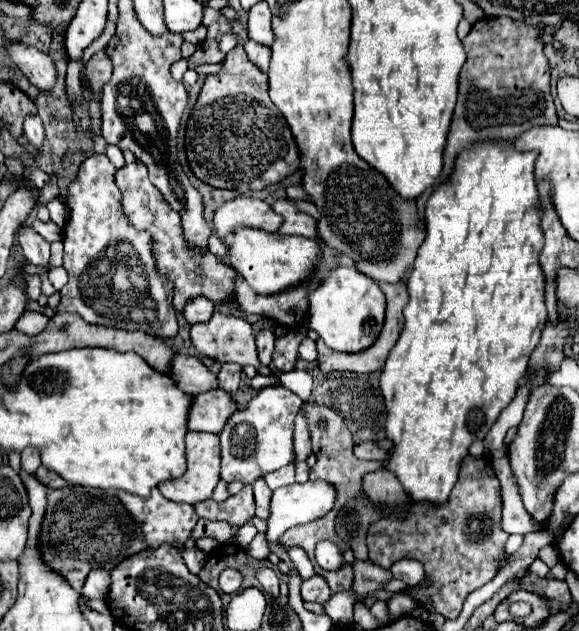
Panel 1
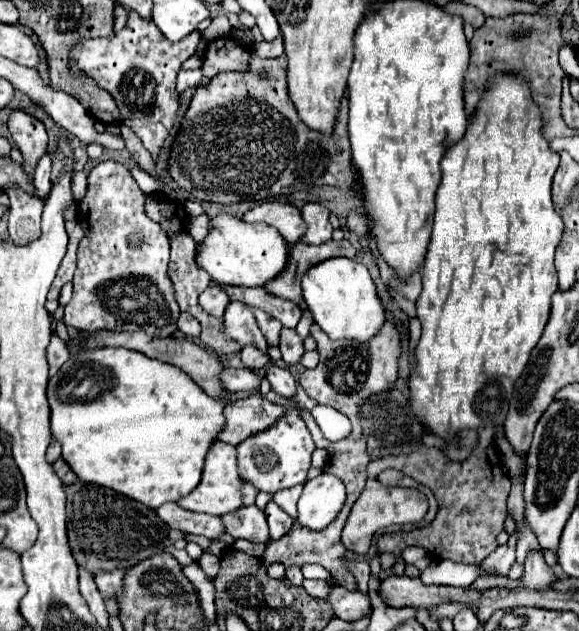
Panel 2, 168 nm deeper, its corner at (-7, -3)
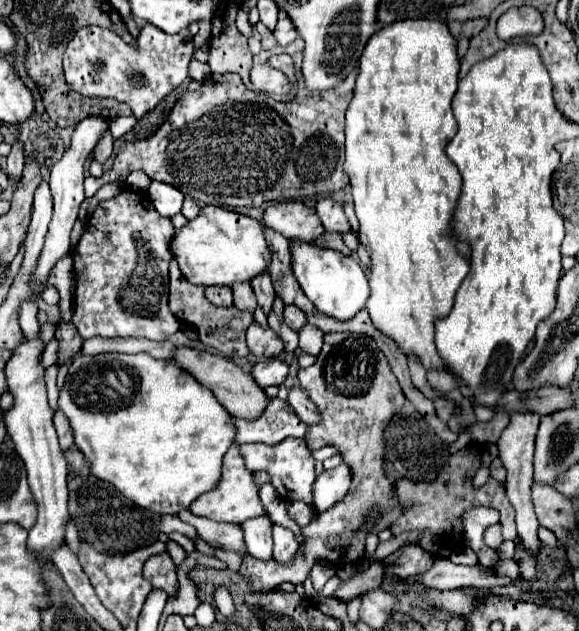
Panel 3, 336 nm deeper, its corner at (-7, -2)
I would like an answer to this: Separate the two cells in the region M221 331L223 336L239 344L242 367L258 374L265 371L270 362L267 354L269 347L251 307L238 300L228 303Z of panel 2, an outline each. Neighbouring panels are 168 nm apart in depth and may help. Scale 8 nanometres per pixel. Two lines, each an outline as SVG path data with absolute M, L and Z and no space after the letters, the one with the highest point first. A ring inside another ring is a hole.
M238 300L228 303L222 317L221 331L223 336L237 342L241 349L251 344L267 354L267 340L258 327L254 310L246 304L239 303Z
M251 344L243 347L240 350L240 354L242 367L249 369L249 371L254 371L254 373L263 373L266 366L268 366L268 362L270 362L268 354L262 353L262 351L259 351L259 348Z

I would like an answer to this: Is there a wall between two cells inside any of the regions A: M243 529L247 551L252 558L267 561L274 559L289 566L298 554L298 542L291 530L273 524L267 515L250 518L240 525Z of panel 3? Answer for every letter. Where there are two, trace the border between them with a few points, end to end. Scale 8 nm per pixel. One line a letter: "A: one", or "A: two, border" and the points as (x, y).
A: two, border (273, 524), (271, 526), (273, 541), (272, 558)

